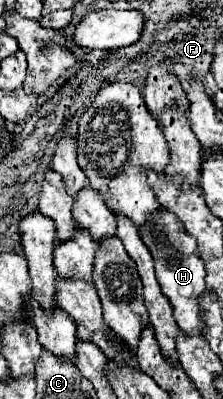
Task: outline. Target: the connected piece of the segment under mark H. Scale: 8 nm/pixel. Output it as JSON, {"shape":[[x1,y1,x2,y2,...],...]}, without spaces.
{"shape":[[158,211,150,215,146,229,142,231,142,241,150,249,154,263,156,263,156,277,160,281,160,287,168,301,174,307,174,317,180,329,186,335,202,335,204,319,200,317,200,293,204,293,204,263,196,255,196,239,184,233,182,223,170,213,170,211]]}

